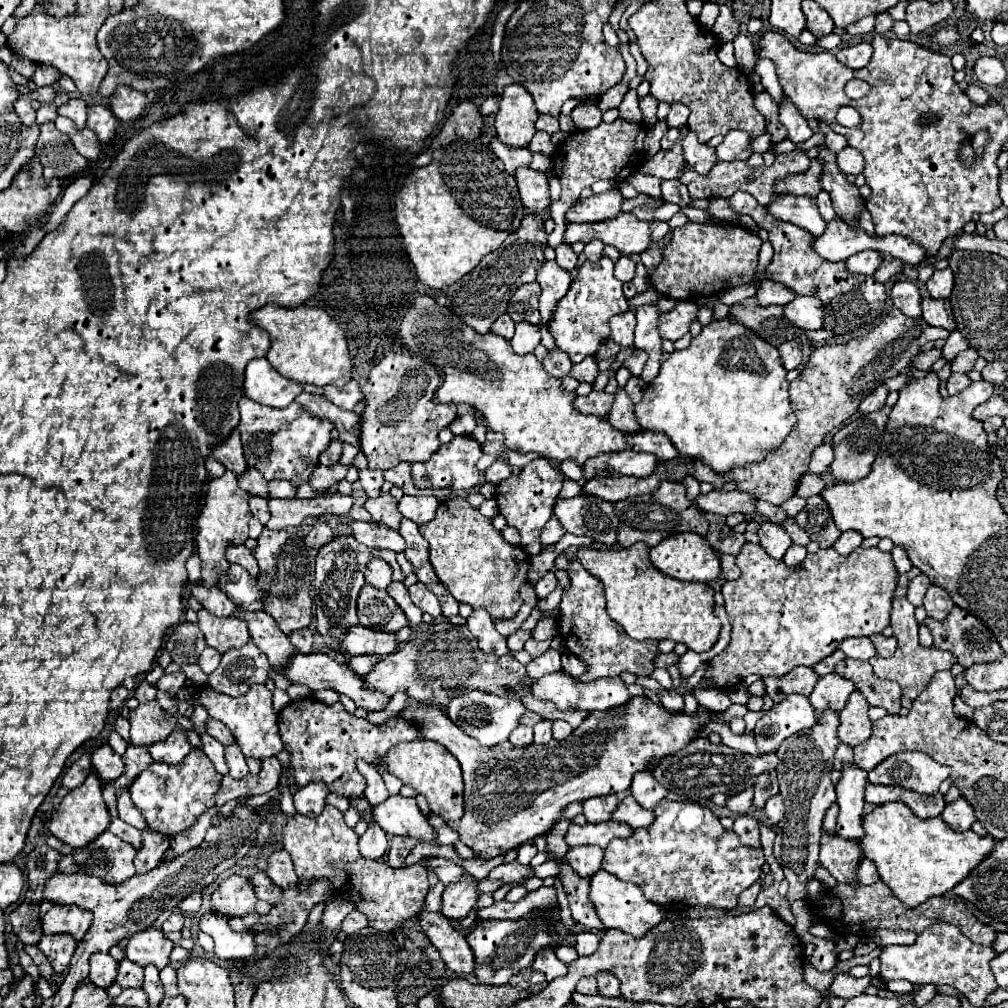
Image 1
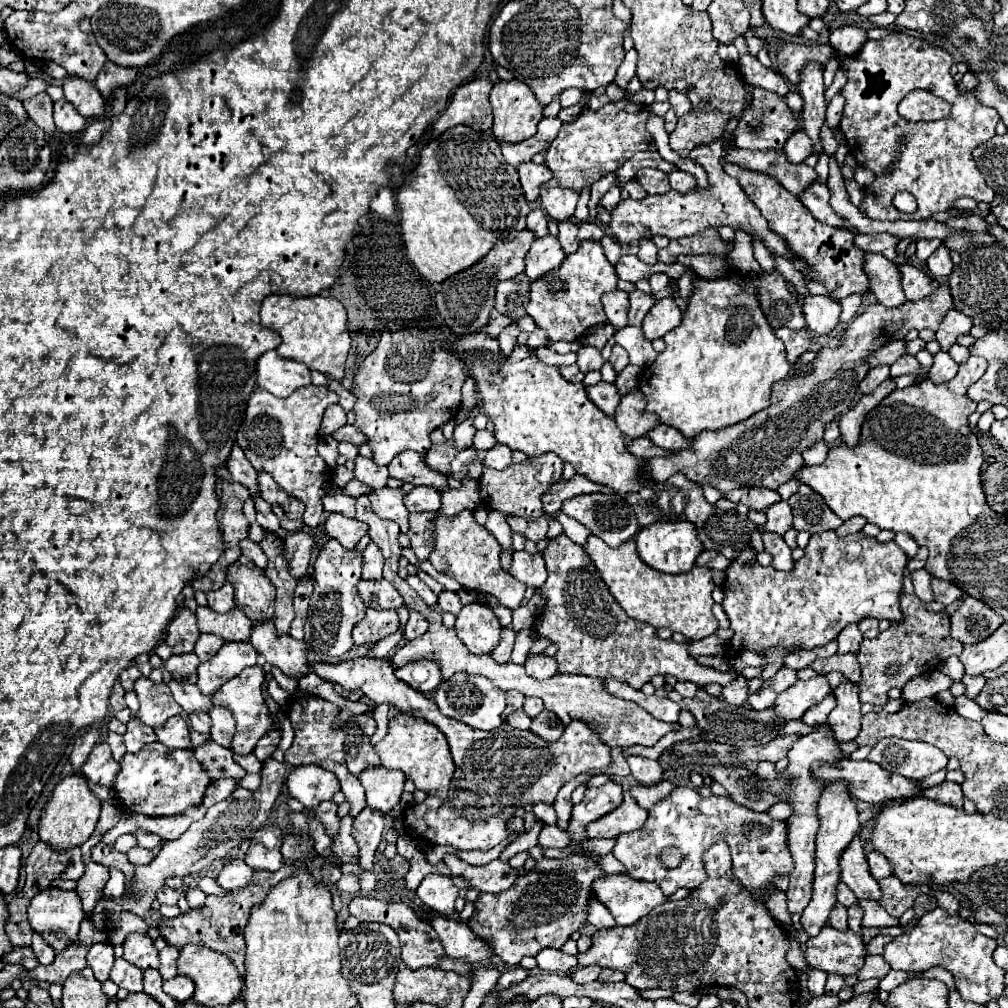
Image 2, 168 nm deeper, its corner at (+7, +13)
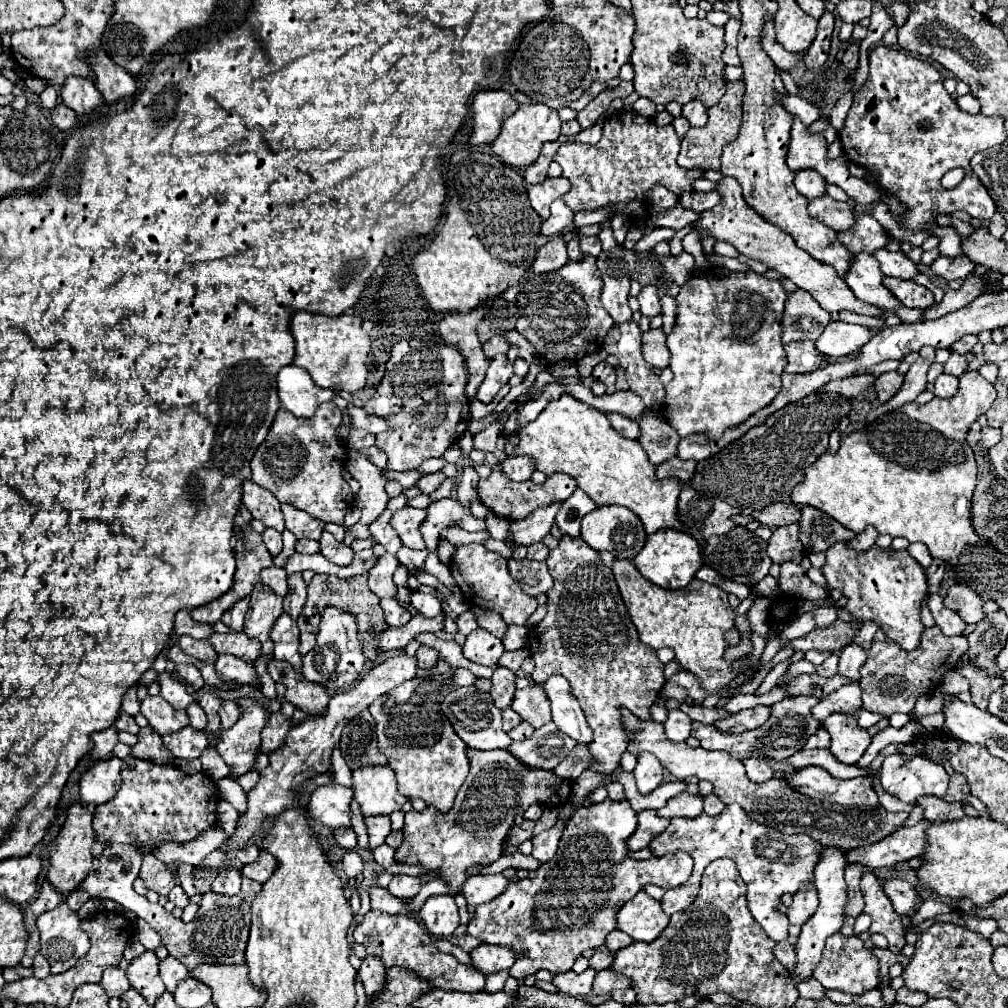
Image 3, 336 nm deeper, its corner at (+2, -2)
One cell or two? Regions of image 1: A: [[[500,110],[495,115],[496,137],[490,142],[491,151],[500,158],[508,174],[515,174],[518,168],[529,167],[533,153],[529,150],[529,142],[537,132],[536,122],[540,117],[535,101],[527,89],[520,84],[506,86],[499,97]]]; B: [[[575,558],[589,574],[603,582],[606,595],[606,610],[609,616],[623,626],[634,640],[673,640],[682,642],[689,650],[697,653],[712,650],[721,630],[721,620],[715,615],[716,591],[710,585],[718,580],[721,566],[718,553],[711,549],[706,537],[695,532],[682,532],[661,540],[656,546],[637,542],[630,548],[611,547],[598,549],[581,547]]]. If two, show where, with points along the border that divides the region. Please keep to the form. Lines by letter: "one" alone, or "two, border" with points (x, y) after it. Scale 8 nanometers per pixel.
A: two, border (496, 136), (512, 147), (527, 148)
B: two, border (650, 547), (648, 549), (650, 561), (666, 575), (689, 582), (710, 583)

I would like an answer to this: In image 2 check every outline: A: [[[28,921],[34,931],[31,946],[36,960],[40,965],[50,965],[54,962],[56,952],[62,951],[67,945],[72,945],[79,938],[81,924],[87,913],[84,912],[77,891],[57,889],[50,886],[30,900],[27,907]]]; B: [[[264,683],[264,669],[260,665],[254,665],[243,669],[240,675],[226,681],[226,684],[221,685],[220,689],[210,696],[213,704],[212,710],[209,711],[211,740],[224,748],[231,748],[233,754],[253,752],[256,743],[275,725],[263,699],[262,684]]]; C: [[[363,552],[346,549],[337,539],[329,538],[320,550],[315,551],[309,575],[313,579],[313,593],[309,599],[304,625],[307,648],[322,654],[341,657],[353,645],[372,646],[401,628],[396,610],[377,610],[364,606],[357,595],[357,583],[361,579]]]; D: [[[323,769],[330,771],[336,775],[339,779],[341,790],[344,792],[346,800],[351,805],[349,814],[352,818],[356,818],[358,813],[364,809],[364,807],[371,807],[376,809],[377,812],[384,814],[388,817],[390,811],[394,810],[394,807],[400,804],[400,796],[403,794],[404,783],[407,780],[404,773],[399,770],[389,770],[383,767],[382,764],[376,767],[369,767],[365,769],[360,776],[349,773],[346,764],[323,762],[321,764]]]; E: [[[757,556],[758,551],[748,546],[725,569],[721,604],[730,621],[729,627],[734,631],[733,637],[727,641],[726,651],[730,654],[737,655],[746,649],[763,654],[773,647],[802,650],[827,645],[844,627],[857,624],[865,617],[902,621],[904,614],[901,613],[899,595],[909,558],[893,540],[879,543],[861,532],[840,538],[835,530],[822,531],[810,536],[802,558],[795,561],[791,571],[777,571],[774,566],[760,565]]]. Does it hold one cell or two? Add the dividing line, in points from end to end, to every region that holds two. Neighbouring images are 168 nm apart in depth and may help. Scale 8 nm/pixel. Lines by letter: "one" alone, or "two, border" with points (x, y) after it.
A: two, border (34, 932), (38, 932), (56, 951)
B: two, border (213, 706), (225, 707), (233, 717), (235, 732), (232, 737), (231, 747)
C: two, border (367, 608), (351, 631), (351, 639), (354, 644)
D: two, border (358, 776), (357, 778), (364, 789), (364, 798), (367, 806)
E: one

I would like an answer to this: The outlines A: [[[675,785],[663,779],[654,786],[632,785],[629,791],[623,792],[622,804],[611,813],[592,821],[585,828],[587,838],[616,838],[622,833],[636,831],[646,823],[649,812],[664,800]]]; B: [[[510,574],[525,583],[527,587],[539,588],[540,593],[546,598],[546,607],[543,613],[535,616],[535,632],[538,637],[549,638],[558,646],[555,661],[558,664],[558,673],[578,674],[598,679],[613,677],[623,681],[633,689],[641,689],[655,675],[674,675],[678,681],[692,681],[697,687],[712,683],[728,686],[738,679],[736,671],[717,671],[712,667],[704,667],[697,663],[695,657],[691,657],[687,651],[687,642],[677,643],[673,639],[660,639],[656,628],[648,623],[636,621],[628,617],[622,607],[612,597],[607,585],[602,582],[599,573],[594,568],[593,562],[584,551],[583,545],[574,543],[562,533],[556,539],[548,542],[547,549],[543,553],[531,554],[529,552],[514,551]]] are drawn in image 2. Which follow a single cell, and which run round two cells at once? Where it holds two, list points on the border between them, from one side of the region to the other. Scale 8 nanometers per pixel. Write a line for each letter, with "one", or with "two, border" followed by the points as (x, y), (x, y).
A: two, border (629, 791), (631, 798), (648, 812)
B: two, border (541, 553), (546, 568), (546, 578), (539, 588)

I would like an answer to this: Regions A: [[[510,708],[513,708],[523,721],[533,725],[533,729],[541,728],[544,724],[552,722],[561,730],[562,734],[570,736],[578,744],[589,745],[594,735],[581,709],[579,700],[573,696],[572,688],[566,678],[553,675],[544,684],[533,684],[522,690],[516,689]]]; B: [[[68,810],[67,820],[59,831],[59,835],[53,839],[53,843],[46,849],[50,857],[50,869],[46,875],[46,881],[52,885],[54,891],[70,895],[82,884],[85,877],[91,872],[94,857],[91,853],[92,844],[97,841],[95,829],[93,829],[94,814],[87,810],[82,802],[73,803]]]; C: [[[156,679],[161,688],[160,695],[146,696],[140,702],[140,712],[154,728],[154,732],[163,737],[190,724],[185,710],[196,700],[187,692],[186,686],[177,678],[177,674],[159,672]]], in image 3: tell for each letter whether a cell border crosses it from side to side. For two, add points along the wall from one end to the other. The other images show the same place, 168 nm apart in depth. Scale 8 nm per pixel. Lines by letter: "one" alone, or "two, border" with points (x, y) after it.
A: two, border (542, 685), (548, 699), (552, 720)
B: one
C: two, border (159, 695), (175, 707), (185, 709)

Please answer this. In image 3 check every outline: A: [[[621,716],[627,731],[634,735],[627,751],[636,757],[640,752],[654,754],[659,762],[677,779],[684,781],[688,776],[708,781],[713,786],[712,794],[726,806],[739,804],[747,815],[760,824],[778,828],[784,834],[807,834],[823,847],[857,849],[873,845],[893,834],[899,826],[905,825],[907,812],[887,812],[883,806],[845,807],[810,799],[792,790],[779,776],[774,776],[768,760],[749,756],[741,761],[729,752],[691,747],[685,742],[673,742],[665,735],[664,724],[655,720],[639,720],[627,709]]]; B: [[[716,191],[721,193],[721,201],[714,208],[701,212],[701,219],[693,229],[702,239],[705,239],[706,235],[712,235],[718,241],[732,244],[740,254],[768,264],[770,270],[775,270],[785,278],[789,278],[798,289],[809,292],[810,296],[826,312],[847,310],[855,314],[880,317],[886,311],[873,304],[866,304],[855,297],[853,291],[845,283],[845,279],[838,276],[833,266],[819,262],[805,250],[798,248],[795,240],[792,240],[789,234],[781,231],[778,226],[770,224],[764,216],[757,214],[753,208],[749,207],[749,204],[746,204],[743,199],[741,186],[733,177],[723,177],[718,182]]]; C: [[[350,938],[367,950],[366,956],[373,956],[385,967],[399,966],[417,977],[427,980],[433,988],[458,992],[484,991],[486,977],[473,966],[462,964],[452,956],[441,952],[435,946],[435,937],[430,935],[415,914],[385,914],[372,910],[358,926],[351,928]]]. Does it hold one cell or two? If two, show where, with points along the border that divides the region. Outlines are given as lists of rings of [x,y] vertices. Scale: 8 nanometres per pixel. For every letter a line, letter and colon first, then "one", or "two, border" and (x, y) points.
A: two, border (743, 761), (745, 773), (753, 781), (763, 782), (775, 776)
B: one
C: one

